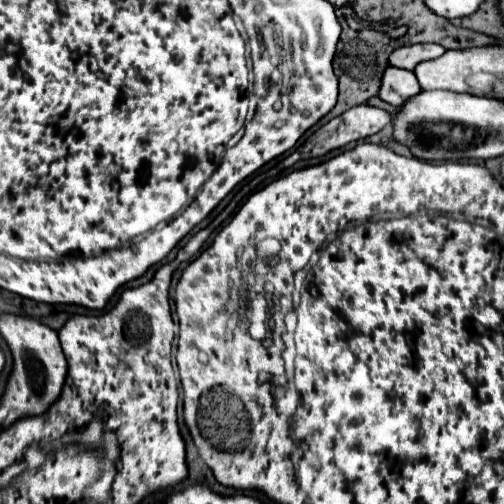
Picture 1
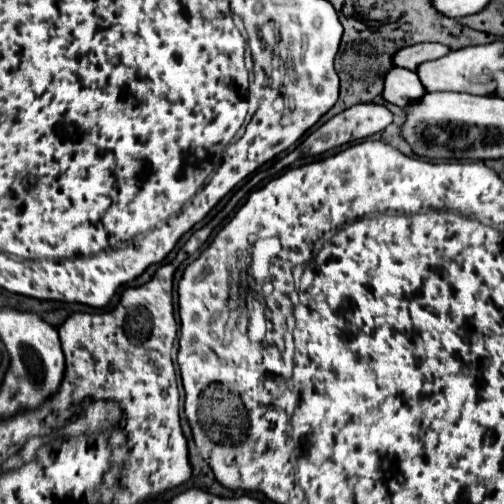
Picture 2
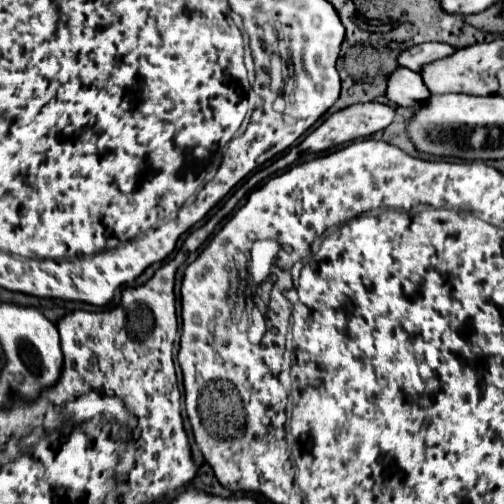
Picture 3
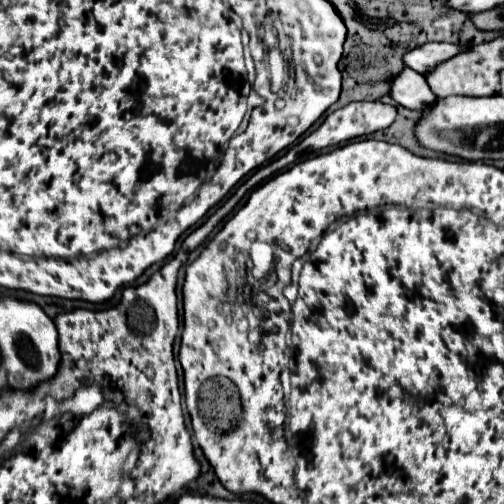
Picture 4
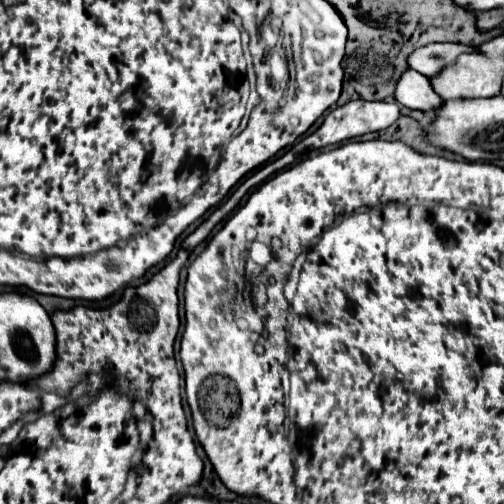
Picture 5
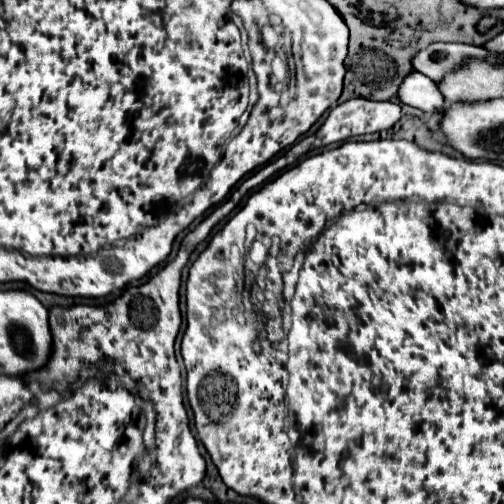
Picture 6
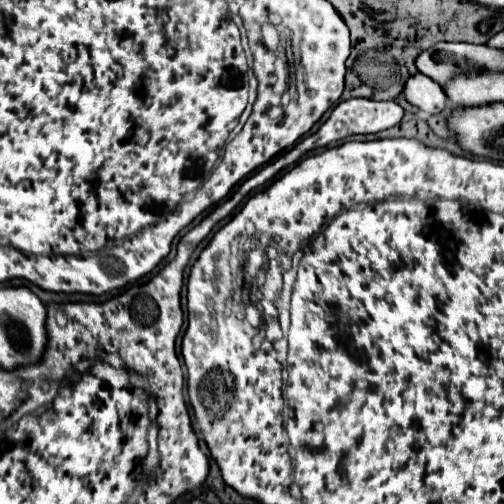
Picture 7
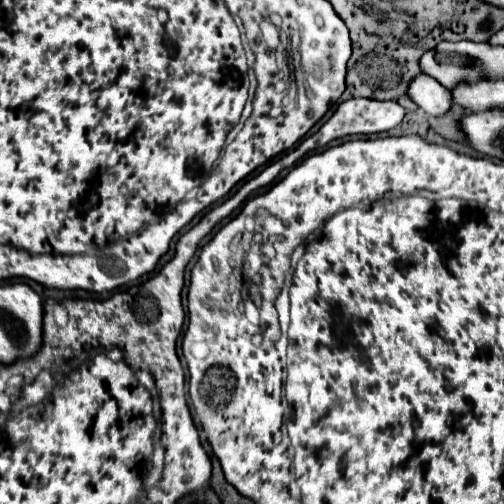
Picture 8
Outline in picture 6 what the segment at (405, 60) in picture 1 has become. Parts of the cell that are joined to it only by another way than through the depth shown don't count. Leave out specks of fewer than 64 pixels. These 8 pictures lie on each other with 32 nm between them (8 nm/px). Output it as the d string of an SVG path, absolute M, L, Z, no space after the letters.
M440 42L440 44L430 44L424 50L418 50L412 56L412 68L432 80L440 80L440 76L444 76L444 72L452 70L466 56L478 56L478 58L492 60L492 56L488 56L488 52L484 52L482 46L442 44Z

